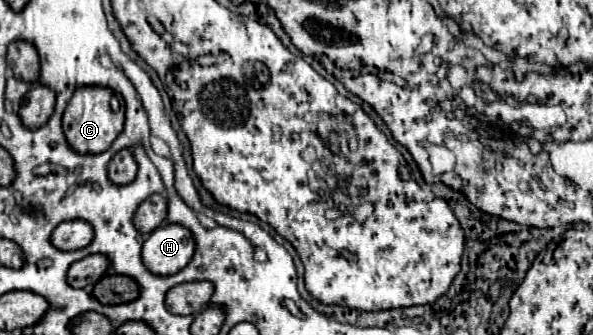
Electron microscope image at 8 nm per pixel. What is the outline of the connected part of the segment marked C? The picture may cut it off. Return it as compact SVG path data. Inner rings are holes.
M79 87L65 113L63 113L63 131L65 131L65 137L67 137L67 143L81 155L95 155L95 153L103 153L111 147L111 143L117 139L117 135L123 131L123 121L125 121L125 115L123 115L123 109L113 113L111 107L109 107L109 101L115 93L107 87Z

